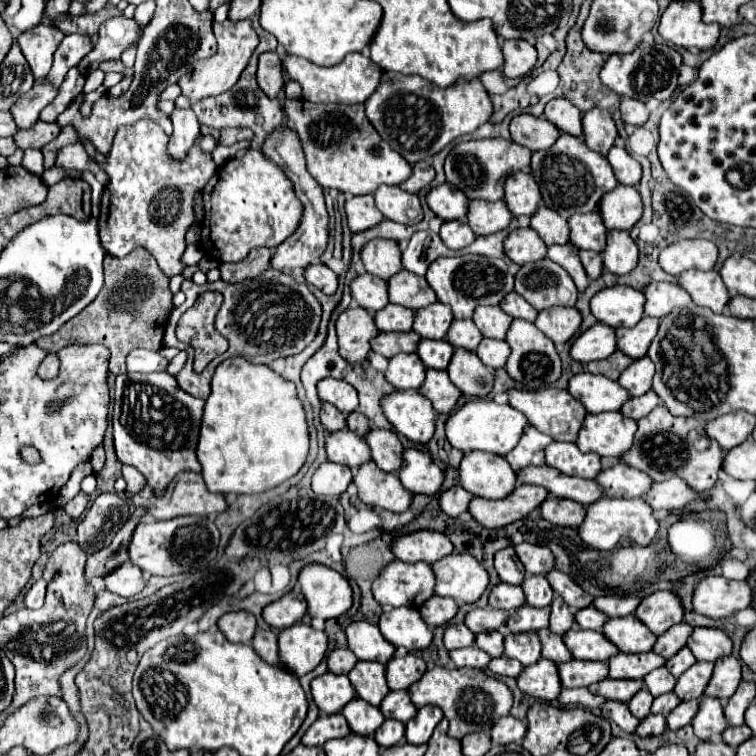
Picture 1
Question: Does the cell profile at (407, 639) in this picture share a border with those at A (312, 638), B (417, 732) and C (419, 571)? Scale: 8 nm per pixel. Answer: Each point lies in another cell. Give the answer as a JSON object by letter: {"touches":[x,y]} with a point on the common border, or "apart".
{"A":"apart","B":"apart","C":{"touches":[402,607]}}

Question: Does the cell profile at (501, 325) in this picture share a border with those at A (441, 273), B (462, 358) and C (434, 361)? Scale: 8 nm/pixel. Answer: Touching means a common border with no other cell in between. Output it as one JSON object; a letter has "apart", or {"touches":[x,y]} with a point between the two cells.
{"A":{"touches":[483,305]},"B":"apart","C":"apart"}

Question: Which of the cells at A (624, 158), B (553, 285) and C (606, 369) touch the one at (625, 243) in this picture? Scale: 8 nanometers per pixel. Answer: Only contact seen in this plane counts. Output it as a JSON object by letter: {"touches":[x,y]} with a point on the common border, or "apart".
{"A":"apart","B":"apart","C":"apart"}

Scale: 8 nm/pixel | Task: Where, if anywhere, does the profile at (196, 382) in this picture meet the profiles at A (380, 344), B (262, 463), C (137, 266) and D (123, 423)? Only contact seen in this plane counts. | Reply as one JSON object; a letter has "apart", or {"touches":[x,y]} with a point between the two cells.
{"A":"apart","B":{"touches":[215,369]},"C":{"touches":[166,325]},"D":{"touches":[185,390]}}

